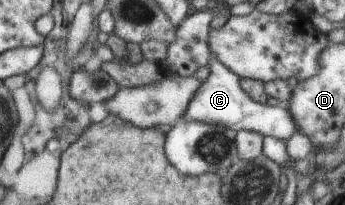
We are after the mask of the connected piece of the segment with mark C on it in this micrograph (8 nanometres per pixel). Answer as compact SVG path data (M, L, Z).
M213 54L208 66L210 66L211 73L191 97L191 102L187 105L182 120L221 125L235 132L240 130L255 131L264 137L277 137L284 141L289 140L298 131L298 127L286 106L281 104L270 106L267 103L254 101L241 88L241 78L231 72L218 59L215 59Z

